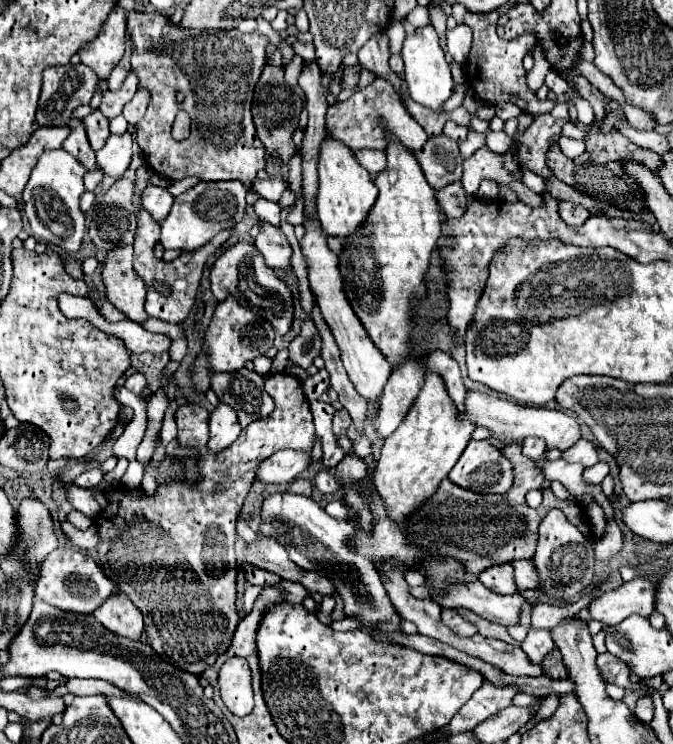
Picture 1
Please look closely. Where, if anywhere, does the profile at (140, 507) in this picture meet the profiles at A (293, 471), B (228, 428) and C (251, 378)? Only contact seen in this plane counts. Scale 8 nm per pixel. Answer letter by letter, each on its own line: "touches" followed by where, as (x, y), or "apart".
A: touches (276, 452)
B: touches (208, 438)
C: touches (265, 417)

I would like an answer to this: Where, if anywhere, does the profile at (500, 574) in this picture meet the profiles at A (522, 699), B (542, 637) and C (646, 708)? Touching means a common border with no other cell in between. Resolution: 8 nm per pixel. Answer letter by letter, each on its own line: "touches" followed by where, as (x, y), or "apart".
A: apart
B: apart
C: apart

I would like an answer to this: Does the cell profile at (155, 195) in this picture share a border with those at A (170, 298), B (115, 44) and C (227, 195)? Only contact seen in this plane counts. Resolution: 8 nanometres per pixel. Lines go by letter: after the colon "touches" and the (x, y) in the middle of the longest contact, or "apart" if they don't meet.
A: touches (150, 213)
B: apart
C: touches (169, 211)

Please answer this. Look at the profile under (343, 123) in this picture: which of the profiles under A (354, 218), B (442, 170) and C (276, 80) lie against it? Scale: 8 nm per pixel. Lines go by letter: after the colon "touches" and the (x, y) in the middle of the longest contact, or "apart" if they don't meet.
A: touches (341, 142)
B: touches (422, 146)
C: apart

